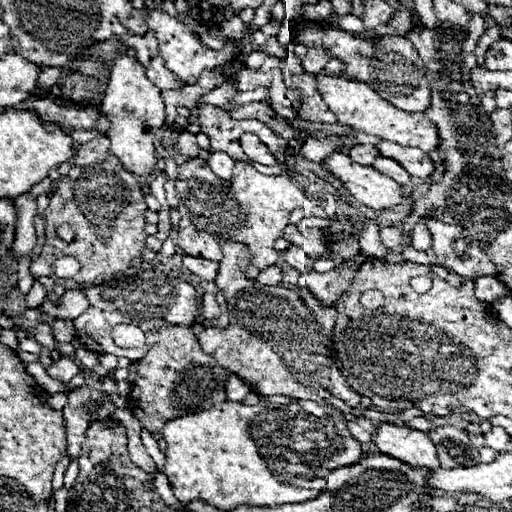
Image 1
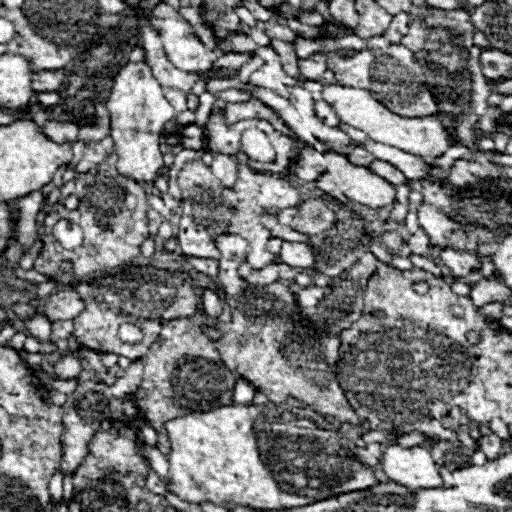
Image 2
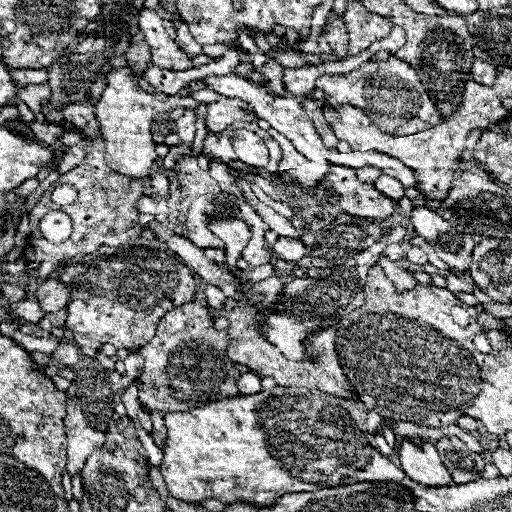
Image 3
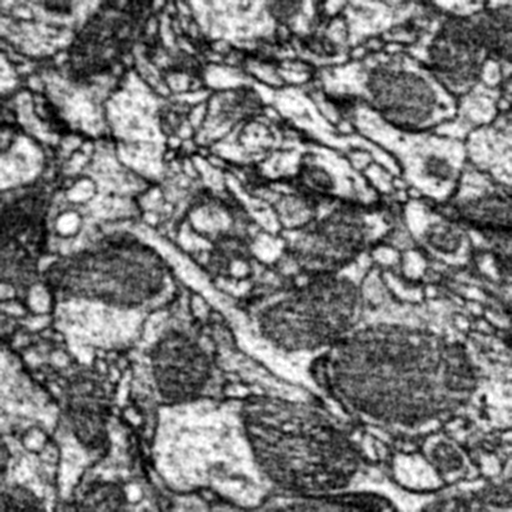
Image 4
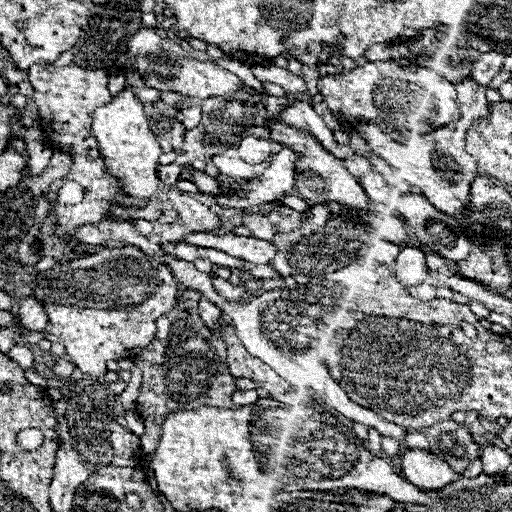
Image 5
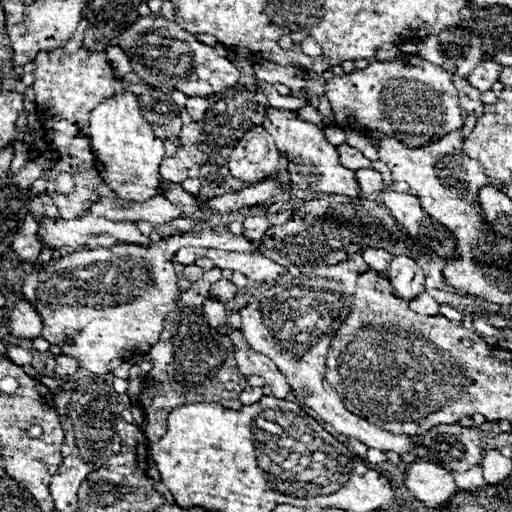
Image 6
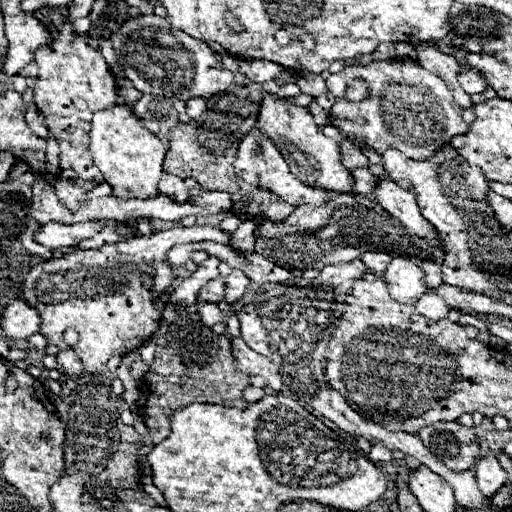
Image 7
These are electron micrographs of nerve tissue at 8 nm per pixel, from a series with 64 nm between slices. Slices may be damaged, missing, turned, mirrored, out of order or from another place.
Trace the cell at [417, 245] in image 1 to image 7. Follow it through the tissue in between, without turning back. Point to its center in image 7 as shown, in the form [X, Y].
[406, 281]

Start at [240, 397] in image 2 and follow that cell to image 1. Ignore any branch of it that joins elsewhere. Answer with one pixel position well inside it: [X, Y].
[236, 391]

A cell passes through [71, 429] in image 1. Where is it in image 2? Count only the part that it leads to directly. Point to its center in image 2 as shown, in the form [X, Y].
[84, 411]

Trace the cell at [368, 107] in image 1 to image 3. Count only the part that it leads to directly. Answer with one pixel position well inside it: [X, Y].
[436, 154]

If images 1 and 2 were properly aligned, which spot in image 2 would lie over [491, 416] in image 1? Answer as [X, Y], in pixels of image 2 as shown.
[486, 419]

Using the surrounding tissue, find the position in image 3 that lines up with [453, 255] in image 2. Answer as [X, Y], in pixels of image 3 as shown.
[453, 261]

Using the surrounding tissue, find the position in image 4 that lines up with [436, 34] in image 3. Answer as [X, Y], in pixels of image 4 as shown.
[447, 31]

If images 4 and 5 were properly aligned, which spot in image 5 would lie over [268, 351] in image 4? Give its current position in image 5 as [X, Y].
[273, 350]

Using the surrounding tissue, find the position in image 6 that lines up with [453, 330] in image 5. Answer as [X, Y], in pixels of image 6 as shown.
[450, 341]

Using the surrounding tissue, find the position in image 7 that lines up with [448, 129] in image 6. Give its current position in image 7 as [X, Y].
[444, 131]

